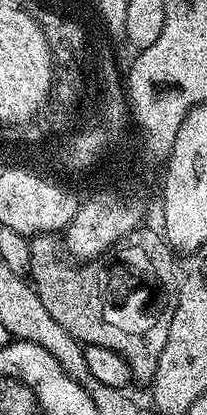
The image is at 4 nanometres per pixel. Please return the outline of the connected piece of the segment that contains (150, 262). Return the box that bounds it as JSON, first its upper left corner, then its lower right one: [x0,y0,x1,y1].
[30,228,179,383]

